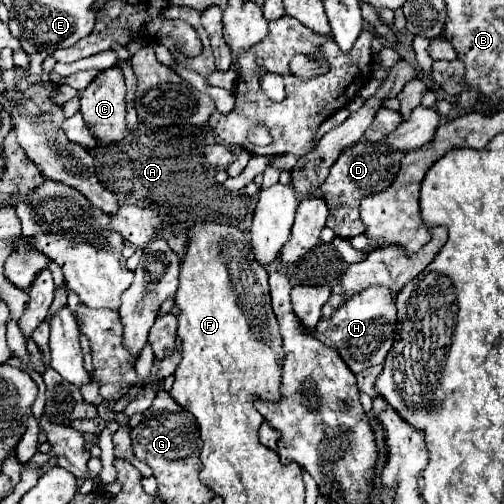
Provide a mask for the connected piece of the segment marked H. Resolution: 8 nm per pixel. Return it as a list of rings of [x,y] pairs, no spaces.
[[[371,286],[363,290],[361,294],[349,298],[331,318],[323,318],[315,332],[321,342],[335,348],[345,364],[351,368],[351,372],[361,372],[365,368],[371,368],[375,364],[383,364],[387,352],[393,346],[395,336],[395,324],[397,324],[397,308],[395,308],[395,296],[391,296],[389,288],[383,286]]]

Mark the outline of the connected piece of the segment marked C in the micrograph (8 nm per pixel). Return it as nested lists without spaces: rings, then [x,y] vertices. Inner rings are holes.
[[[111,66],[93,78],[93,82],[85,88],[85,92],[81,92],[81,114],[87,126],[91,128],[93,136],[101,142],[113,144],[125,136],[127,108],[125,108],[125,78],[121,68]]]

